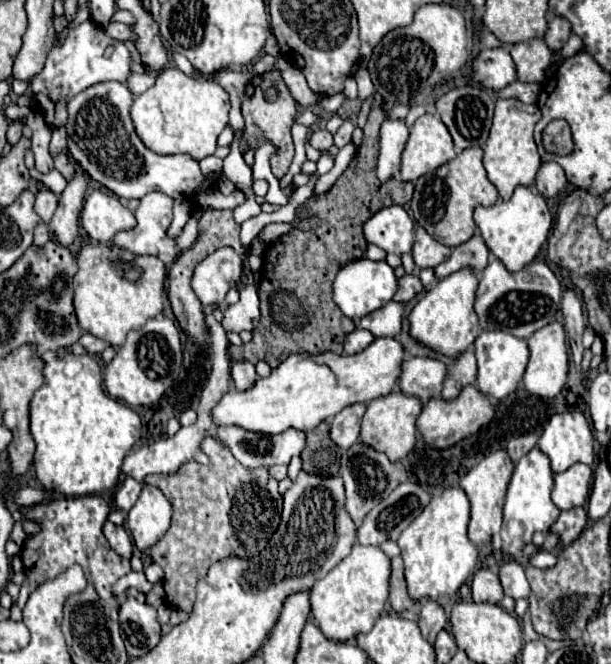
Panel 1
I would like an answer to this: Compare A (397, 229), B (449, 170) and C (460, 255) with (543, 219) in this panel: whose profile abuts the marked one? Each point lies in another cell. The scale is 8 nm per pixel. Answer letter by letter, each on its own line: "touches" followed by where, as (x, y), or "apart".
A: apart
B: touches (476, 207)
C: touches (484, 241)

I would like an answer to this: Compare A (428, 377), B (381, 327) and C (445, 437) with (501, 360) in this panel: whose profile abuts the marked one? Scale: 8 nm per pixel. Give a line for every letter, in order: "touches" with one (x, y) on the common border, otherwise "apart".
A: apart
B: apart
C: touches (484, 393)

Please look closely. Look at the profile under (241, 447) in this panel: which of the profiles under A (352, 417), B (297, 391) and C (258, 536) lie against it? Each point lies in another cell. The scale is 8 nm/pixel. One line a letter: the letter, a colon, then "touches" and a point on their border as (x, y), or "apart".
A: apart
B: touches (261, 432)
C: touches (234, 455)

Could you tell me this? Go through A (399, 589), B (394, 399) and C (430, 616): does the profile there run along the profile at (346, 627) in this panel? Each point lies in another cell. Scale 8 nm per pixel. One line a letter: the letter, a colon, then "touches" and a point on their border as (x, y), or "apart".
A: touches (389, 582)
B: apart
C: apart

